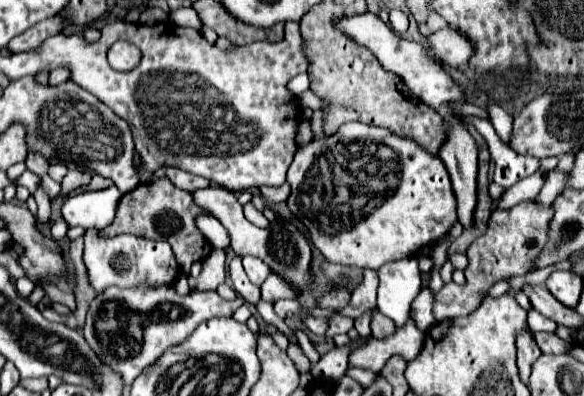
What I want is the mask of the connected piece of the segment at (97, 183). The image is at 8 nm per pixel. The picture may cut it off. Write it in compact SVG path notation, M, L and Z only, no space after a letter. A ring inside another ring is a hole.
M93 175L93 179L91 179L91 183L87 185L87 187L83 187L83 189L77 189L77 191L73 191L73 193L69 193L69 195L75 195L75 193L79 193L79 191L91 191L91 189L105 189L105 187L110 187L113 185L113 181L111 179L107 179L107 177L101 177L101 175Z

